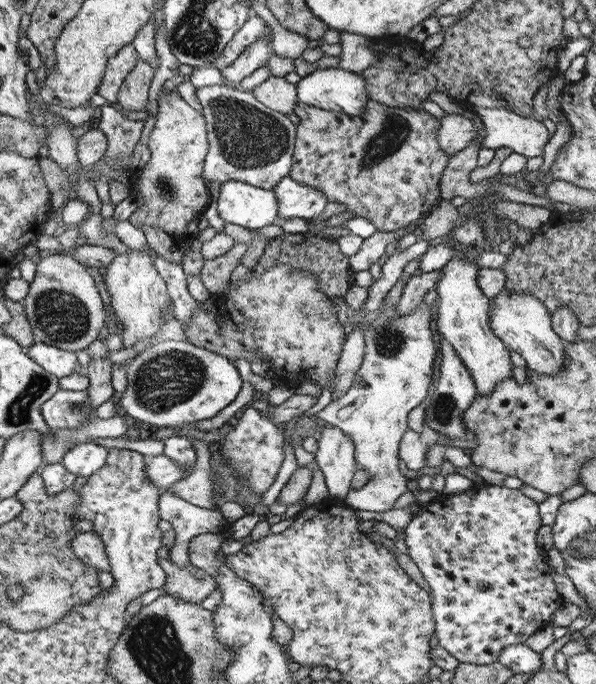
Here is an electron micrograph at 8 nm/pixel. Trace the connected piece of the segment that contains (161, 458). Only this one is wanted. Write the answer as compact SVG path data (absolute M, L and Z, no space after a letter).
M146 454L146 478L156 486L163 490L168 489L176 481L180 481L190 472L186 472L182 466L178 466L170 457L160 454Z

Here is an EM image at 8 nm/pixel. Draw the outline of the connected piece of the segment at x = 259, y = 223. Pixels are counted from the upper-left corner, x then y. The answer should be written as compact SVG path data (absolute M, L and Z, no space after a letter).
M238 180L220 186L218 216L225 223L257 230L279 222L278 199L274 191Z

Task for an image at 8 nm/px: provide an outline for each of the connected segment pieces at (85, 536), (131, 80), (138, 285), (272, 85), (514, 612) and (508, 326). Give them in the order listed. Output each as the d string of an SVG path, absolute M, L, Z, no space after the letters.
M89 531L74 535L70 541L72 553L86 566L96 571L109 571L109 561L104 542L96 532Z
M138 56L136 65L133 66L131 72L127 74L126 79L122 82L116 106L125 113L127 111L146 112L148 90L154 73L155 69L152 65Z
M129 249L124 254L116 255L107 267L105 284L114 313L118 316L118 323L124 325L124 330L120 334L124 348L128 349L142 338L150 338L147 344L154 344L155 335L168 321L161 316L161 308L174 304L168 294L166 283L152 263L150 251Z
M271 76L265 82L253 89L253 96L267 108L287 115L293 113L298 104L294 83L287 82L285 78Z
M503 485L475 486L466 492L458 495L439 495L429 503L420 506L419 512L408 523L405 529L406 545L409 556L424 575L424 579L432 589L431 607L433 608L433 618L435 621L435 634L438 637L438 644L445 648L458 660L458 662L468 662L468 664L492 664L498 661L498 656L504 648L512 644L522 644L532 634L544 629L551 623L552 616L566 603L556 591L553 575L556 573L548 565L547 553L543 548L539 548L536 541L536 533L542 528L542 520L538 515L538 502L524 495L520 489L510 489Z
M503 290L494 298L494 309L490 314L490 329L498 336L500 340L510 349L516 351L527 362L527 368L532 368L537 374L560 374L564 370L566 364L567 354L564 354L566 342L556 334L551 325L551 315L548 308L534 298L532 294L516 294L516 292L509 292Z

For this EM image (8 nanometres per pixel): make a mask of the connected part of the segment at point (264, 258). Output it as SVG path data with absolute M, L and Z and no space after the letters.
M284 233L282 236L268 241L267 247L259 258L256 275L281 261L292 267L304 269L306 273L314 273L318 289L324 291L328 297L342 298L348 292L353 283L353 273L350 270L350 260L341 251L334 238L322 237L320 235L306 233Z

